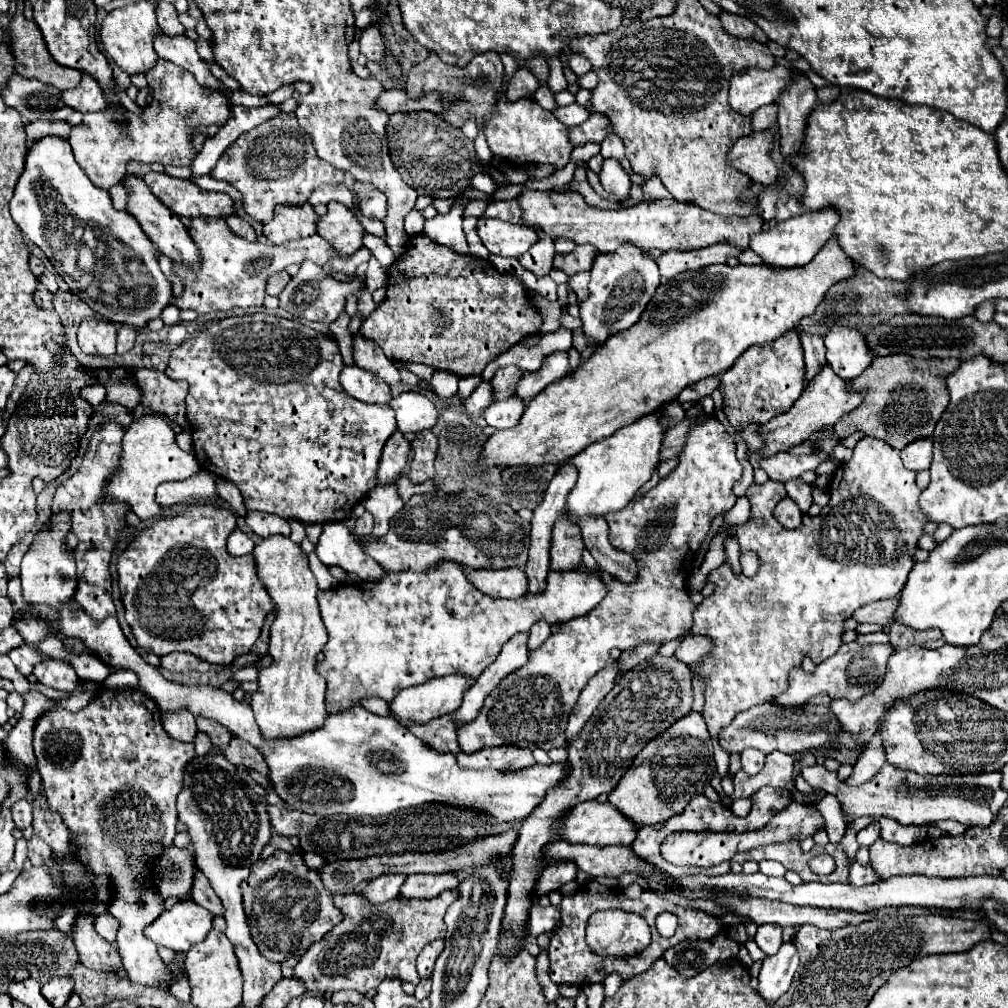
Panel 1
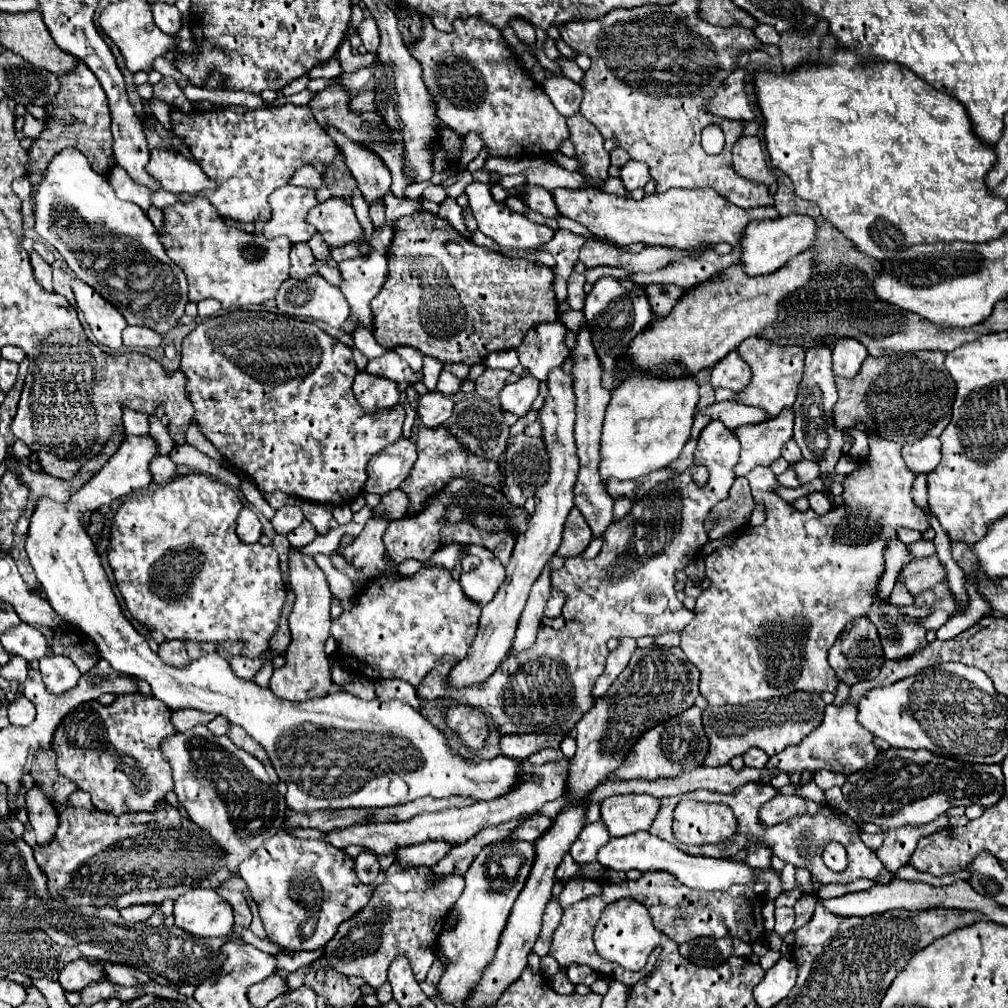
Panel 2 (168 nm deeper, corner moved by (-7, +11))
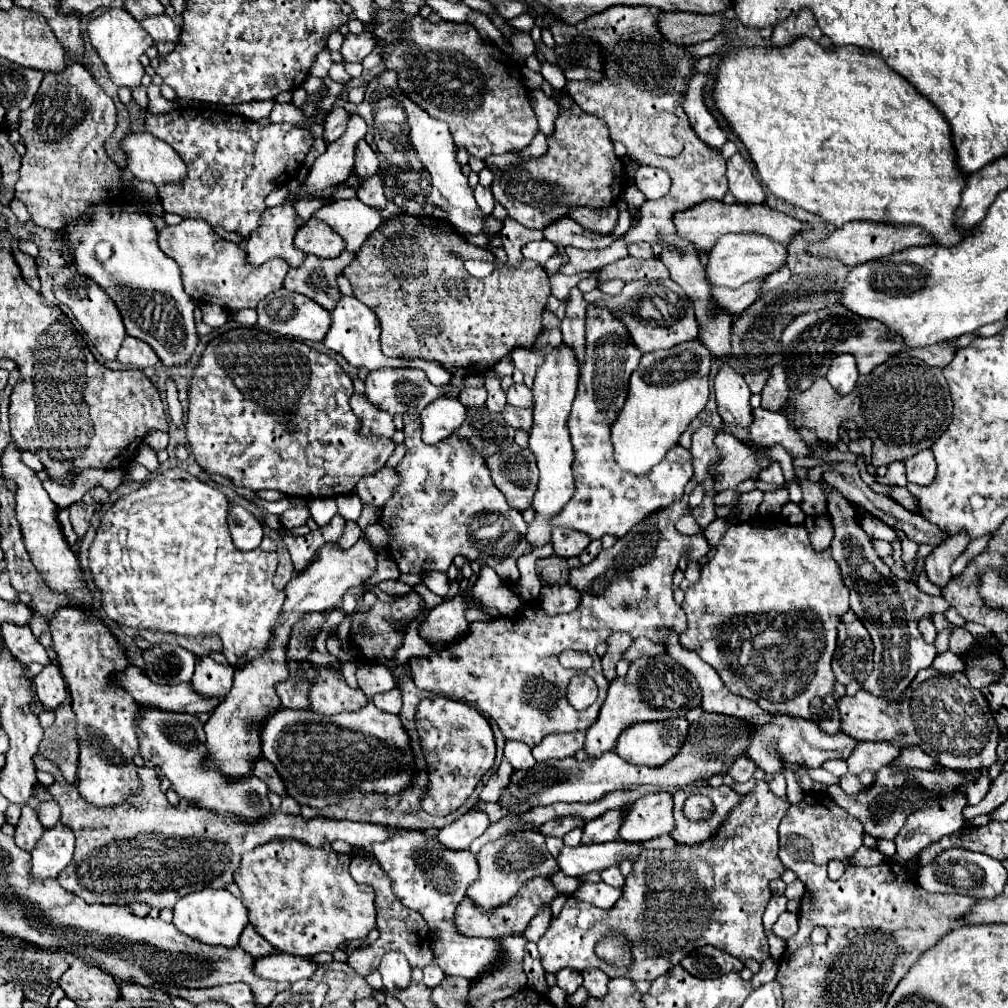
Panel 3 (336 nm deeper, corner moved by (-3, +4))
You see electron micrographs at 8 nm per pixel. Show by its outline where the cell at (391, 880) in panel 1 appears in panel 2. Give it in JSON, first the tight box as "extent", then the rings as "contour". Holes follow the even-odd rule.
{"extent":[395,841,451,869],"contour":[[[425,841],[421,845],[397,849],[395,861],[401,861],[401,865],[425,865],[431,869],[433,865],[437,865],[439,859],[447,855],[449,849],[451,845],[445,841]]]}

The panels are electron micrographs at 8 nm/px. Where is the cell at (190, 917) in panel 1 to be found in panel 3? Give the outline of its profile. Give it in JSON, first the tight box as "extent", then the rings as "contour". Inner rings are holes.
{"extent":[173,888,249,948],"contour":[[[203,888],[201,892],[193,892],[183,896],[173,908],[173,924],[179,932],[211,946],[235,948],[239,944],[243,928],[249,924],[249,910],[243,906],[239,898],[235,898],[229,890],[221,888]]]}

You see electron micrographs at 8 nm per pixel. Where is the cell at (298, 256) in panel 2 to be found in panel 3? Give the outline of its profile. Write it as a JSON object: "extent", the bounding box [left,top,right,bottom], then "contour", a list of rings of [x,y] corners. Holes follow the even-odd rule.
{"extent":[283,250,355,310],"contour":[[[343,250],[341,256],[337,258],[317,258],[317,256],[307,256],[305,262],[299,268],[289,268],[283,288],[299,292],[317,304],[323,304],[325,310],[333,310],[337,306],[337,300],[341,298],[339,286],[337,286],[337,276],[343,272],[345,266],[351,264],[355,252]]]}

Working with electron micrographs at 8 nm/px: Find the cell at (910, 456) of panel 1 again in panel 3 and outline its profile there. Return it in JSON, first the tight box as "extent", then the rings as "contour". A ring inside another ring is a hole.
{"extent":[905,450,937,486],"contour":[[[923,450],[917,456],[909,458],[905,462],[905,468],[907,468],[907,480],[913,484],[919,484],[919,486],[931,484],[935,480],[935,474],[937,474],[935,458],[933,458],[931,450]]]}

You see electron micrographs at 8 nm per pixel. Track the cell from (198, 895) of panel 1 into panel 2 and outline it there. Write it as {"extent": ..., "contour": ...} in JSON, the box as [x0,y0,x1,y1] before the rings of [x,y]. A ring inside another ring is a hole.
{"extent":[215,889,251,927],"contour":[[[215,889],[217,893],[221,893],[221,897],[225,897],[225,901],[229,901],[229,905],[233,907],[233,915],[235,915],[235,923],[249,927],[251,923],[251,909],[247,905],[247,899],[241,891],[229,891],[229,889]]]}

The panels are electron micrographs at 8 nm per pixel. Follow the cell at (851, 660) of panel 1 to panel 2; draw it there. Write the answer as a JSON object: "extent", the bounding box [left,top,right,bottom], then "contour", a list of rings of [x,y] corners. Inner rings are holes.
{"extent":[829,617,885,687],"contour":[[[861,617],[857,621],[853,621],[851,625],[847,625],[839,633],[835,645],[829,649],[829,665],[833,667],[837,677],[843,683],[847,683],[849,687],[855,685],[857,681],[865,681],[865,679],[877,677],[877,673],[881,671],[883,663],[885,663],[885,653],[881,649],[881,639],[879,639],[877,627],[867,617]]]}

